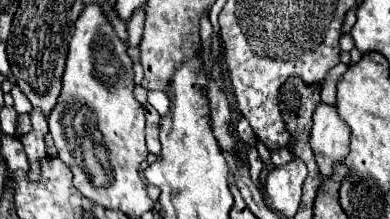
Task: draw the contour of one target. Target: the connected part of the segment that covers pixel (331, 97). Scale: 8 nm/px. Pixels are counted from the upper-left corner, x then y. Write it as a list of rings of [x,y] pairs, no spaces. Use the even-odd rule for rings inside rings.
[[[337,64],[335,68],[331,68],[327,80],[323,82],[321,86],[321,102],[323,104],[329,104],[329,106],[335,106],[335,88],[337,88],[337,82],[339,82],[339,76],[343,76],[347,72],[347,64]]]

